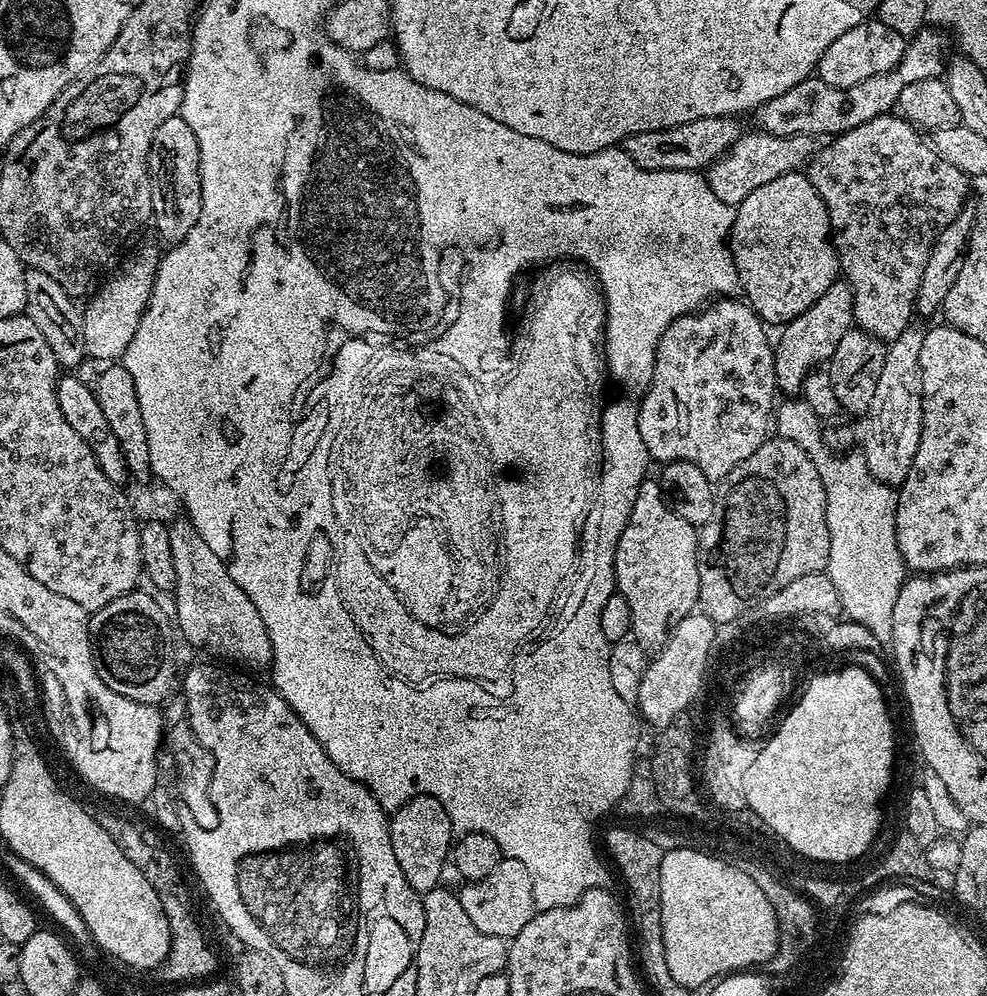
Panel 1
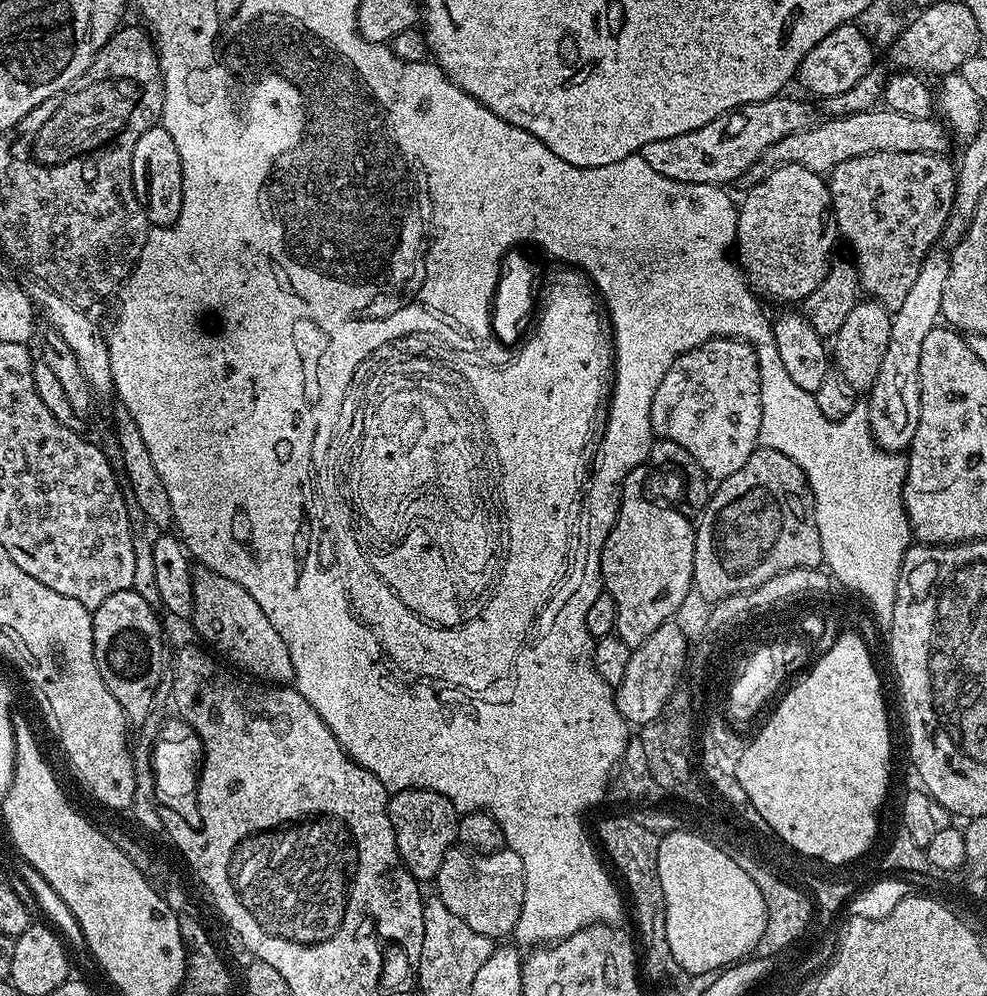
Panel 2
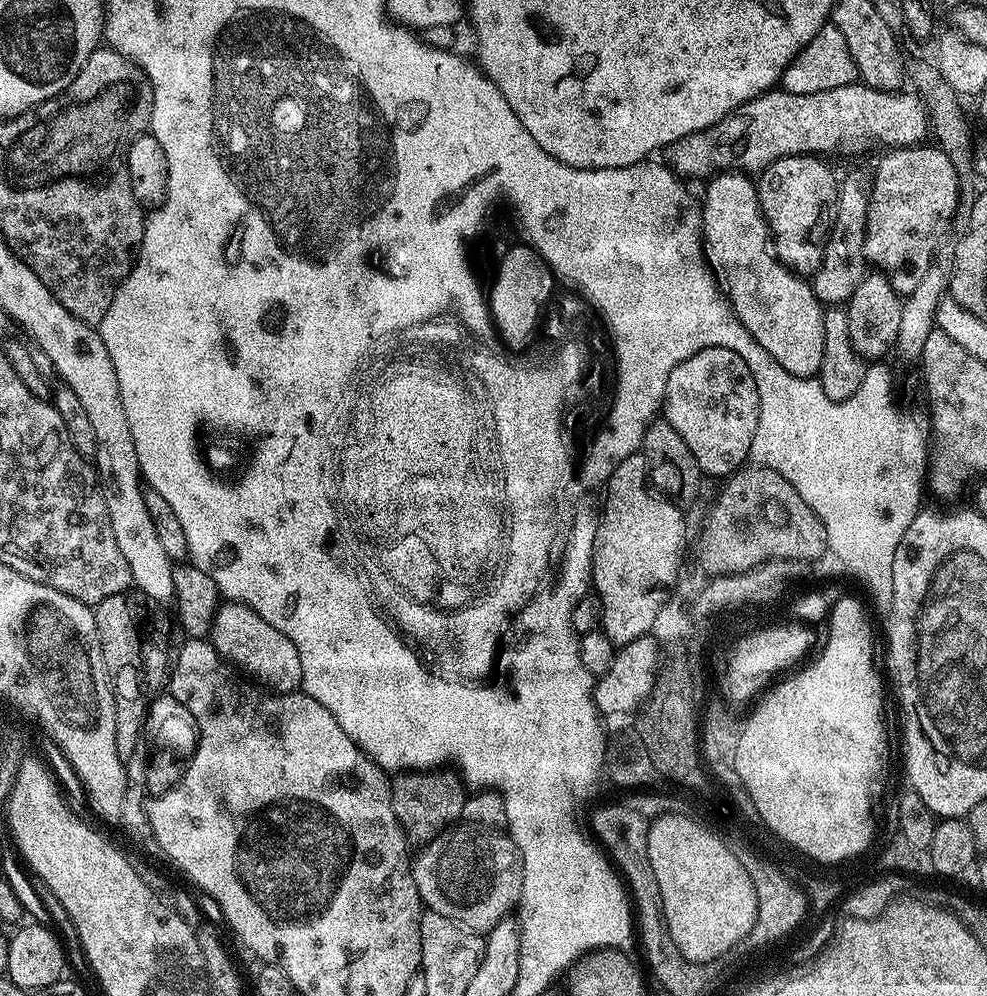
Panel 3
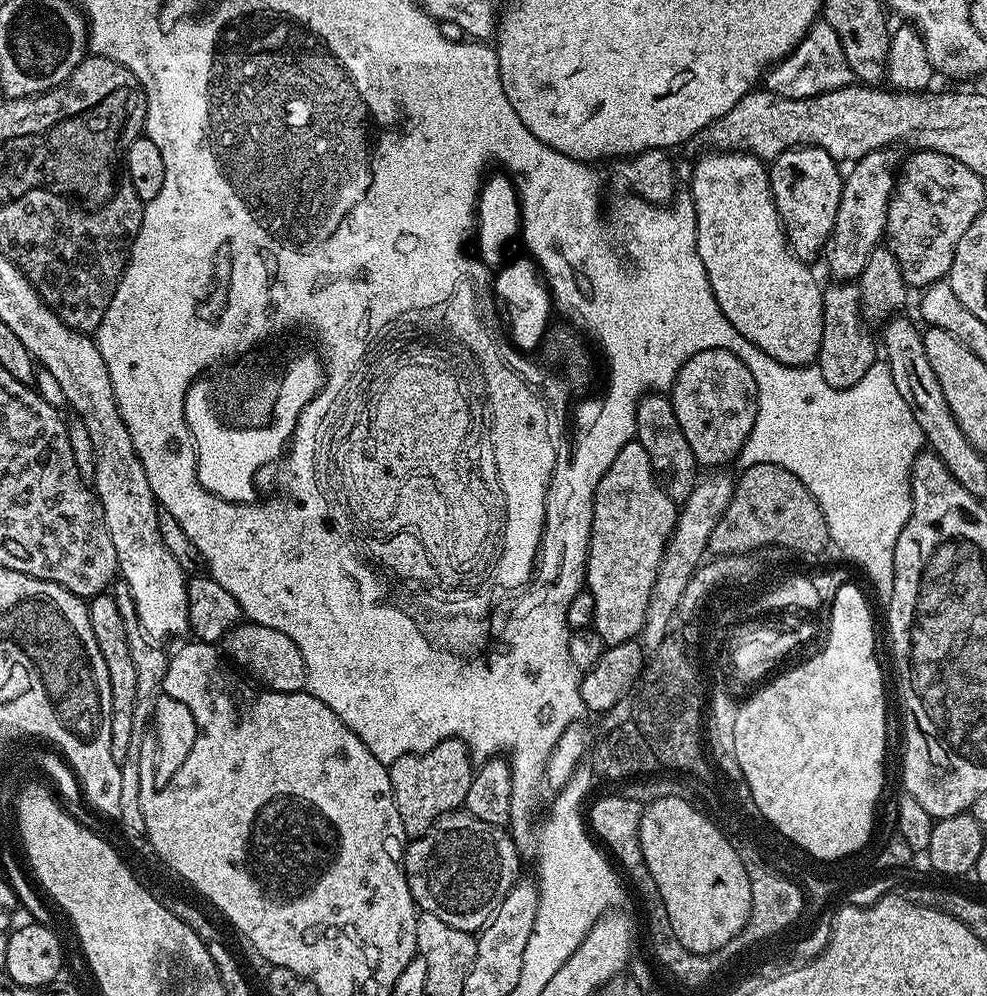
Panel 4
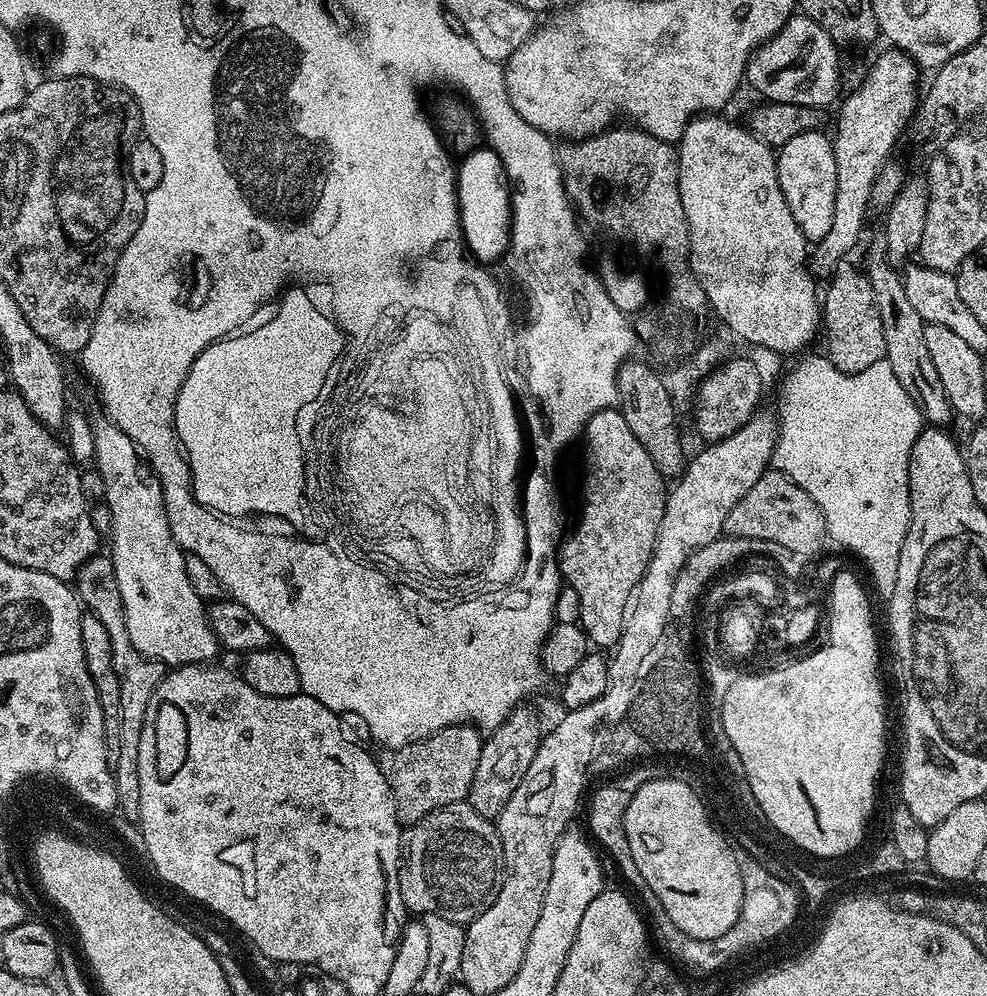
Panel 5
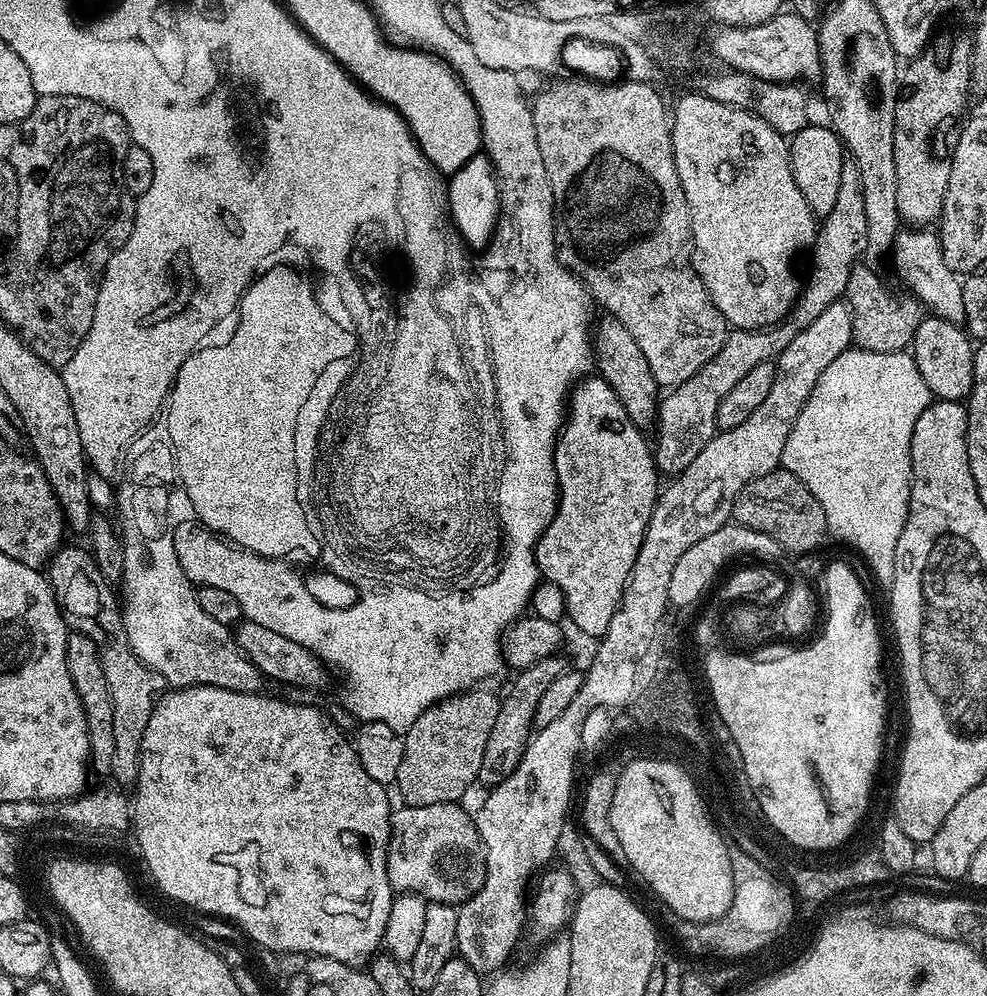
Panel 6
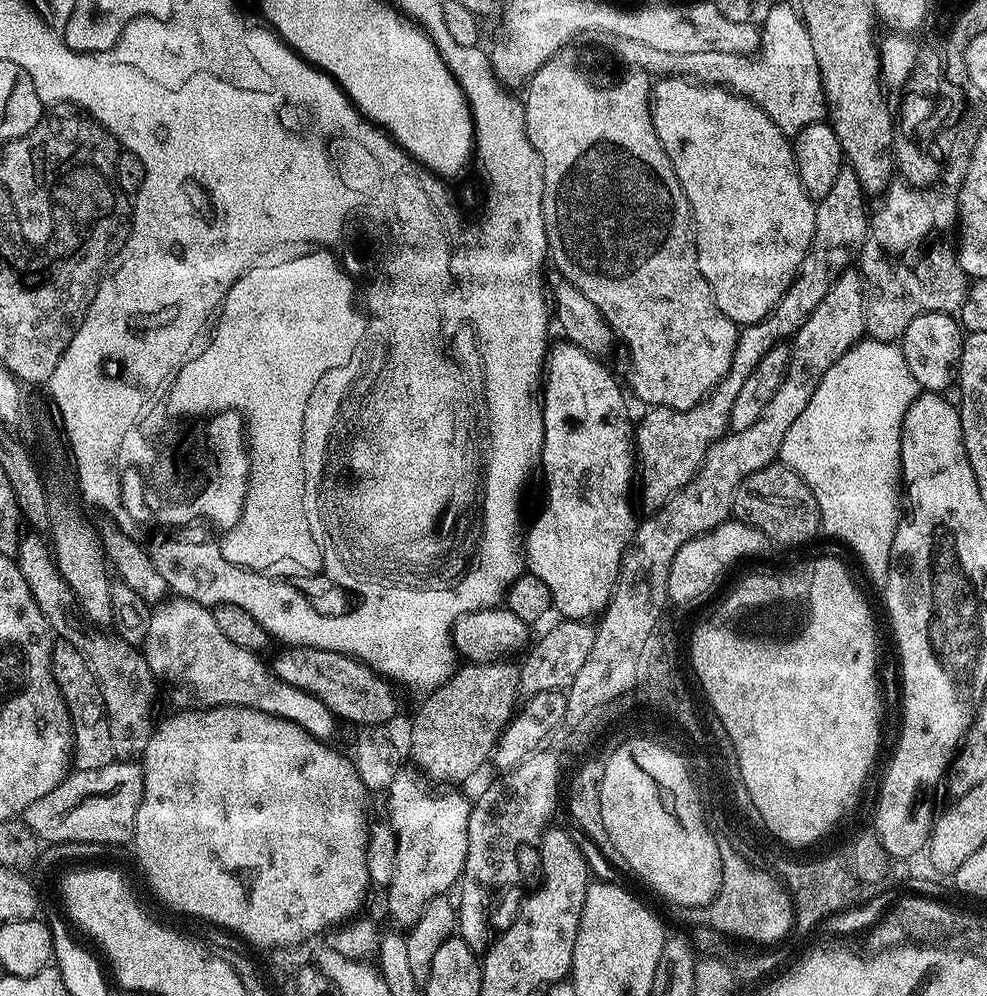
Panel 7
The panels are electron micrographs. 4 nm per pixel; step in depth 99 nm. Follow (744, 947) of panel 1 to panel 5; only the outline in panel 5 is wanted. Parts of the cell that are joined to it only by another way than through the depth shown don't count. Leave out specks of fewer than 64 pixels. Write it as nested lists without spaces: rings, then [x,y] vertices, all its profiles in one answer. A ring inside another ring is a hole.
[[[655,778],[646,782],[636,792],[631,793],[624,815],[626,842],[630,842],[630,858],[642,874],[644,888],[652,891],[655,903],[666,910],[668,920],[678,926],[678,930],[691,933],[693,938],[712,940],[720,936],[724,928],[736,920],[736,908],[742,900],[742,870],[738,870],[736,856],[726,854],[725,844],[719,844],[718,837],[710,834],[708,820],[702,819],[700,803],[697,803],[696,791],[687,780]]]

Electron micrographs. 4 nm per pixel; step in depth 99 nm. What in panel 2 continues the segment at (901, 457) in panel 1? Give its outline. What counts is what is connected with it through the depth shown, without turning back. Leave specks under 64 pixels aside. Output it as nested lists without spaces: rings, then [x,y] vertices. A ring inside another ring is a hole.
[[[947,251],[929,252],[917,268],[916,277],[902,306],[892,312],[890,343],[886,345],[878,378],[866,396],[872,437],[879,448],[885,448],[888,452],[903,453],[912,444],[914,430],[918,430],[922,341],[926,339],[926,334],[930,334],[930,330],[937,328],[941,319],[942,290],[946,290],[949,267],[950,256]]]

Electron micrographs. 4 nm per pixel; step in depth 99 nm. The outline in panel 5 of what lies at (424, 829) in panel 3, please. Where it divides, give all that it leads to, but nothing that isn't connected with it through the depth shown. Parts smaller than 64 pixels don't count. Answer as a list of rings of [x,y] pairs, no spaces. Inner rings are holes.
[[[455,724],[432,736],[425,736],[422,740],[415,740],[412,744],[395,749],[391,753],[392,769],[389,767],[386,775],[388,785],[392,788],[396,817],[401,825],[416,824],[422,818],[426,818],[426,814],[442,806],[459,800],[467,801],[470,782],[474,782],[474,769],[478,767],[478,754],[482,754],[483,745],[481,729],[471,724]]]

